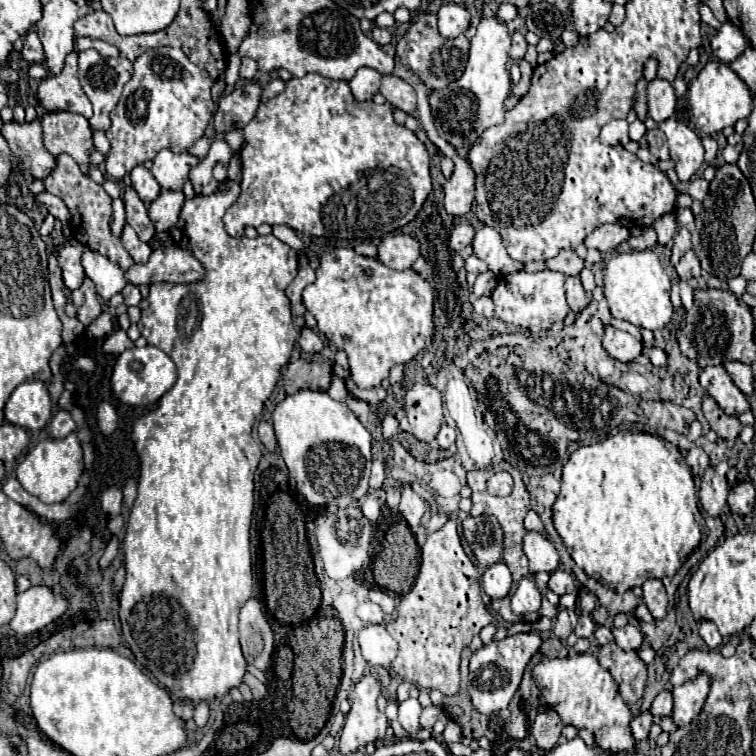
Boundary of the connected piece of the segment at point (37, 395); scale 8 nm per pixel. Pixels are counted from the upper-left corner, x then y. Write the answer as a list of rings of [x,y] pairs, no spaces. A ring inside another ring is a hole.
[[[42,380],[20,384],[8,398],[4,414],[10,424],[42,430],[52,416],[52,400],[46,384]]]

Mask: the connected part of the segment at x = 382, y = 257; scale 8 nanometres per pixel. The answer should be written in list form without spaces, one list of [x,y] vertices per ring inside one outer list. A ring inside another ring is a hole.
[[[392,234],[384,238],[378,246],[378,260],[394,270],[412,268],[418,256],[420,256],[420,244],[408,234]]]

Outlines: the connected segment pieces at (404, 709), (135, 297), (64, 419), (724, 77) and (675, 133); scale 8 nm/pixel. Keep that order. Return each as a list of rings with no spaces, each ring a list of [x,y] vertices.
[[[408,698],[408,700],[400,702],[398,706],[400,706],[398,722],[402,724],[402,728],[404,728],[404,730],[406,730],[410,736],[414,736],[414,734],[420,730],[420,722],[418,722],[420,712],[422,712],[420,702],[418,702],[416,698]]]
[[[126,284],[126,288],[122,290],[122,296],[124,296],[126,306],[138,306],[140,304],[140,290],[134,284]]]
[[[58,410],[52,416],[52,420],[48,424],[48,430],[50,430],[52,438],[64,438],[70,432],[76,430],[76,422],[74,422],[74,418],[72,418],[72,414],[68,410]]]
[[[708,62],[700,74],[688,84],[688,104],[690,104],[690,122],[700,134],[714,136],[726,126],[734,126],[740,118],[748,118],[752,112],[752,92],[738,78],[738,74],[724,62]]]
[[[668,118],[660,126],[668,138],[670,158],[676,162],[676,174],[680,182],[688,182],[704,162],[704,146],[698,134],[676,118]]]

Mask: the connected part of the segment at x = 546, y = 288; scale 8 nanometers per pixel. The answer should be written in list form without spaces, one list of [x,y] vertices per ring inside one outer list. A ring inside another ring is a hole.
[[[520,270],[520,272],[500,278],[498,286],[492,292],[492,300],[496,306],[494,316],[504,320],[506,324],[522,326],[522,328],[530,330],[532,334],[550,330],[552,324],[562,322],[564,316],[570,312],[570,308],[566,304],[566,296],[564,296],[564,280],[566,280],[564,274],[552,272],[552,270],[534,272],[534,274]]]

